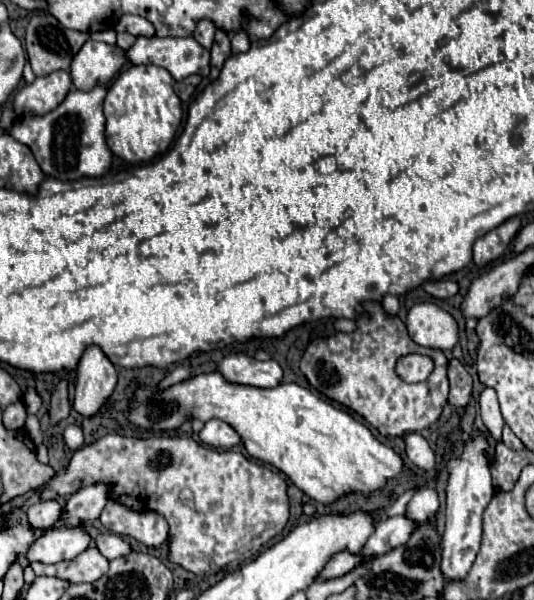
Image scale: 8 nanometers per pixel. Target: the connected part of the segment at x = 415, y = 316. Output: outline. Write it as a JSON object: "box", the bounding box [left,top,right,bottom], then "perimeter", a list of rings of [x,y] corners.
{"box":[407,302,459,350],"perimeter":[[[431,302],[415,304],[409,310],[407,330],[411,340],[425,348],[451,350],[459,340],[453,316]]]}

